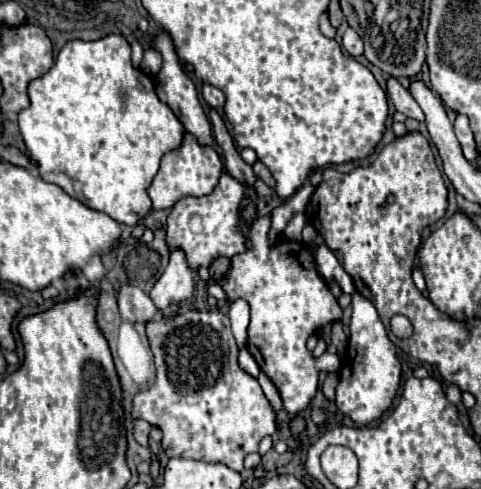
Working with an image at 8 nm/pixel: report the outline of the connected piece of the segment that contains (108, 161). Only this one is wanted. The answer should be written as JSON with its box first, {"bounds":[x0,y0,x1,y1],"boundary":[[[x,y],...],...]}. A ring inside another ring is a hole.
{"bounds":[18,35,184,225],"boundary":[[[108,35],[98,41],[76,39],[66,43],[52,69],[30,81],[28,99],[30,105],[18,113],[18,129],[28,155],[36,163],[44,181],[56,183],[70,197],[90,209],[110,215],[118,223],[136,225],[150,213],[152,201],[146,189],[158,173],[162,155],[182,143],[184,127],[172,109],[156,97],[152,77],[132,67],[130,45],[122,35]],[[120,91],[126,91],[128,97],[120,99]]]}

